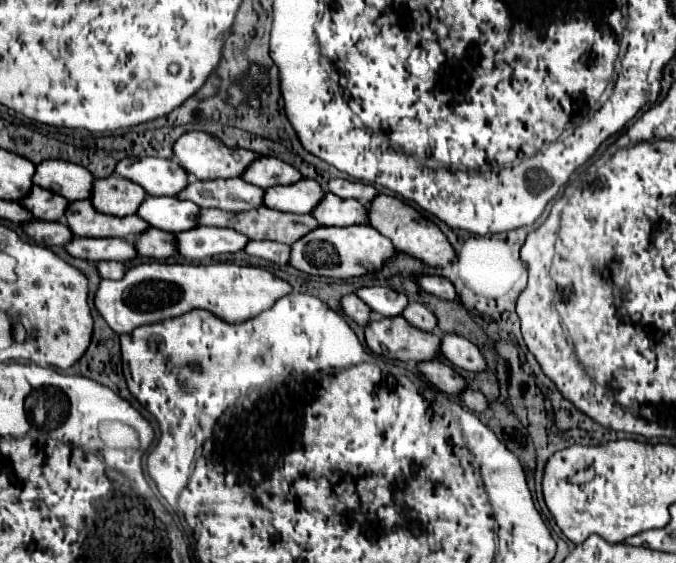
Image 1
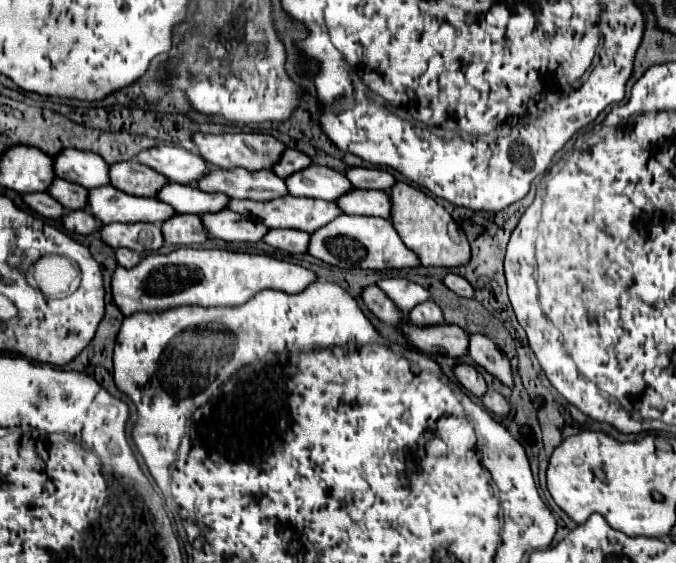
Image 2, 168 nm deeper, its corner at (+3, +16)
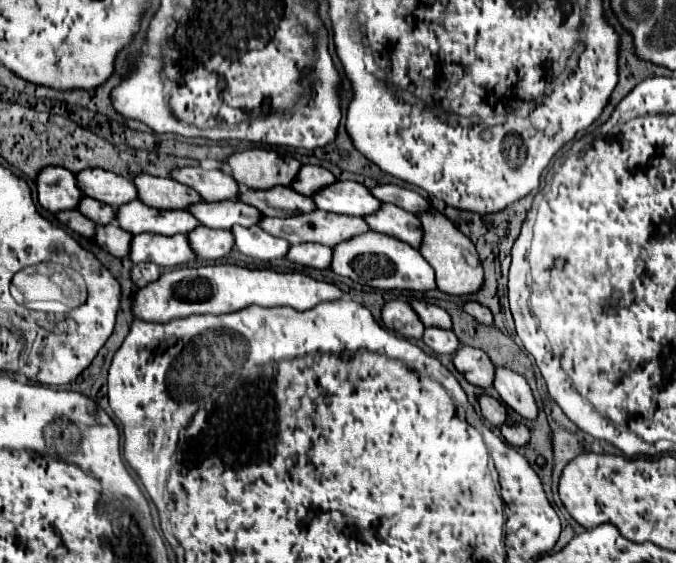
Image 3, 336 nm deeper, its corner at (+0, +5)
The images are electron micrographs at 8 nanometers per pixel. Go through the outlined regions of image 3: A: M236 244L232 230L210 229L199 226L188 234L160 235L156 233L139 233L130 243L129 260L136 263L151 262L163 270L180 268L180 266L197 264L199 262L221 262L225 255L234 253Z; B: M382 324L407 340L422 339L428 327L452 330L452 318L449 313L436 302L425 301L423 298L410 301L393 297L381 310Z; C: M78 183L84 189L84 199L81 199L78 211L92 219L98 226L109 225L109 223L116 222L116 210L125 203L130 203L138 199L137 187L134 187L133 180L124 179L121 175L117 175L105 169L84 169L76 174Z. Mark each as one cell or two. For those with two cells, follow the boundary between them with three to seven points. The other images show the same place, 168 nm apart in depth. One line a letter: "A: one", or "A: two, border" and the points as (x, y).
A: two, border (188, 234), (187, 237), (191, 249), (197, 255), (199, 261)
B: two, border (409, 301), (410, 306), (426, 327)
C: two, border (85, 196), (91, 196), (108, 203), (116, 209)

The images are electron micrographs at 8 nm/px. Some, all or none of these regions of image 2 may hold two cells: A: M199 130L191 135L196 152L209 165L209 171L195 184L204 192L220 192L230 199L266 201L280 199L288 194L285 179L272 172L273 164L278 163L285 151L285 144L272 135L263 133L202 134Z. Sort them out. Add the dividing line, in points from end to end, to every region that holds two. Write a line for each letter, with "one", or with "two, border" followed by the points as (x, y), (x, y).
A: two, border (209, 167), (215, 166), (228, 169), (239, 166), (251, 170), (271, 169)

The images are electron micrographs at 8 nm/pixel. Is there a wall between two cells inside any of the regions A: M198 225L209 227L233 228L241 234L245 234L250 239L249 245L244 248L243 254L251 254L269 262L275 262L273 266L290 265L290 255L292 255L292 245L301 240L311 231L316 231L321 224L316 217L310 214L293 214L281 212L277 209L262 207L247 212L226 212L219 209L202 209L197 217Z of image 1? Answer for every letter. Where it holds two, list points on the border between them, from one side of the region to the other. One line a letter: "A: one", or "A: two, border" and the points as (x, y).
A: two, border (250, 241), (271, 240), (291, 245)

